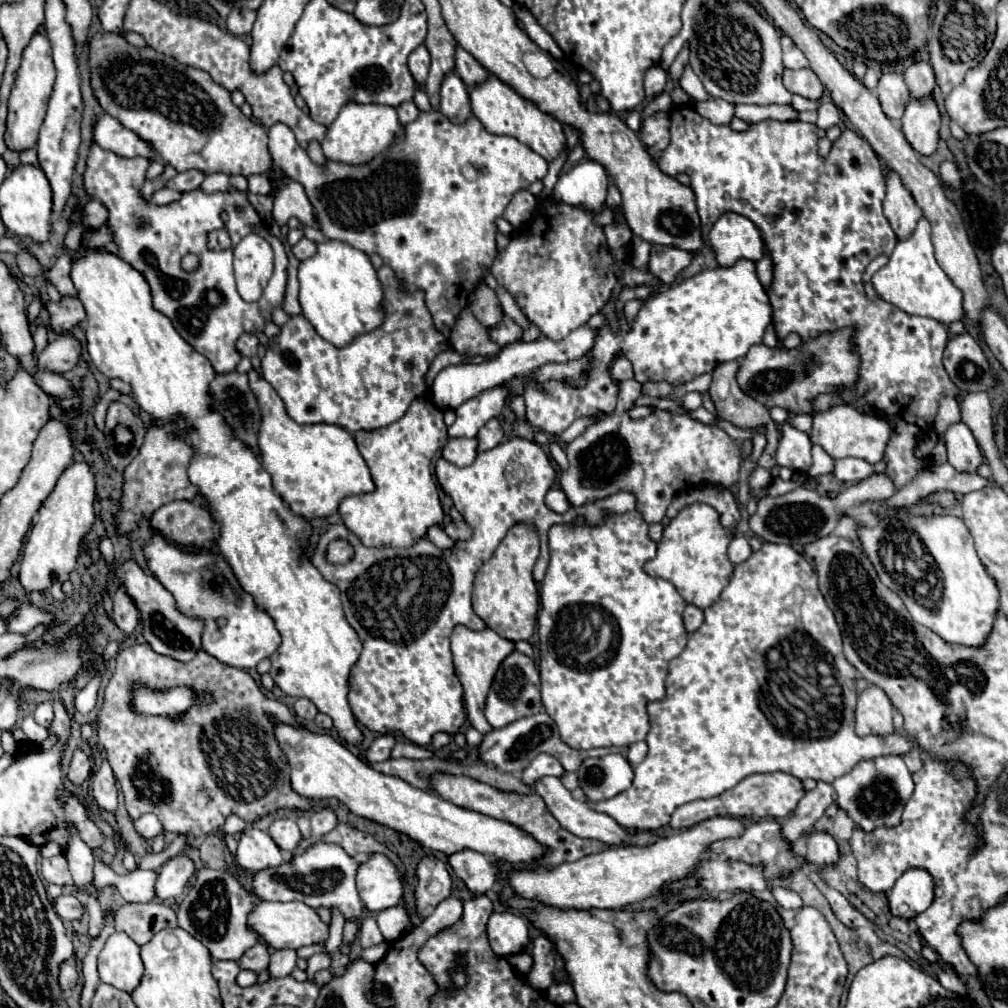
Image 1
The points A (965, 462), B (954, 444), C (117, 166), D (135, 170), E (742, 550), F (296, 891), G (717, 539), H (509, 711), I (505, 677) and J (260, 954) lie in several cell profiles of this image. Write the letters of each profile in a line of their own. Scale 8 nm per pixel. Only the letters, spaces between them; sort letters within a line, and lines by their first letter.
A B
C D
E
F
G
H I
J

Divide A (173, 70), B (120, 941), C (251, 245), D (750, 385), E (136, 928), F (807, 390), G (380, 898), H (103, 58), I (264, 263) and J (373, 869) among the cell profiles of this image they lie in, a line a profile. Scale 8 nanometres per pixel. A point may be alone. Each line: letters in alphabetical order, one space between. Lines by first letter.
A H
B
C I
D F
E
G J

